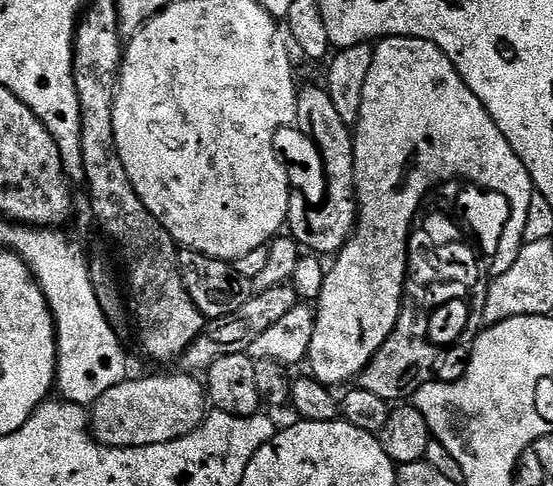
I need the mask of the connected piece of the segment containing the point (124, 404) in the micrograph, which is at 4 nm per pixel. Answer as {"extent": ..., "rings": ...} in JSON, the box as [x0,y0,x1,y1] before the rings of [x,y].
{"extent":[89,373,209,447],"rings":[[[178,373],[179,375],[147,375],[144,379],[135,380],[128,377],[123,383],[113,386],[101,395],[90,408],[89,426],[92,435],[107,447],[144,447],[177,441],[181,437],[191,435],[199,427],[209,412],[209,400],[202,382],[199,383],[194,374]]]}

